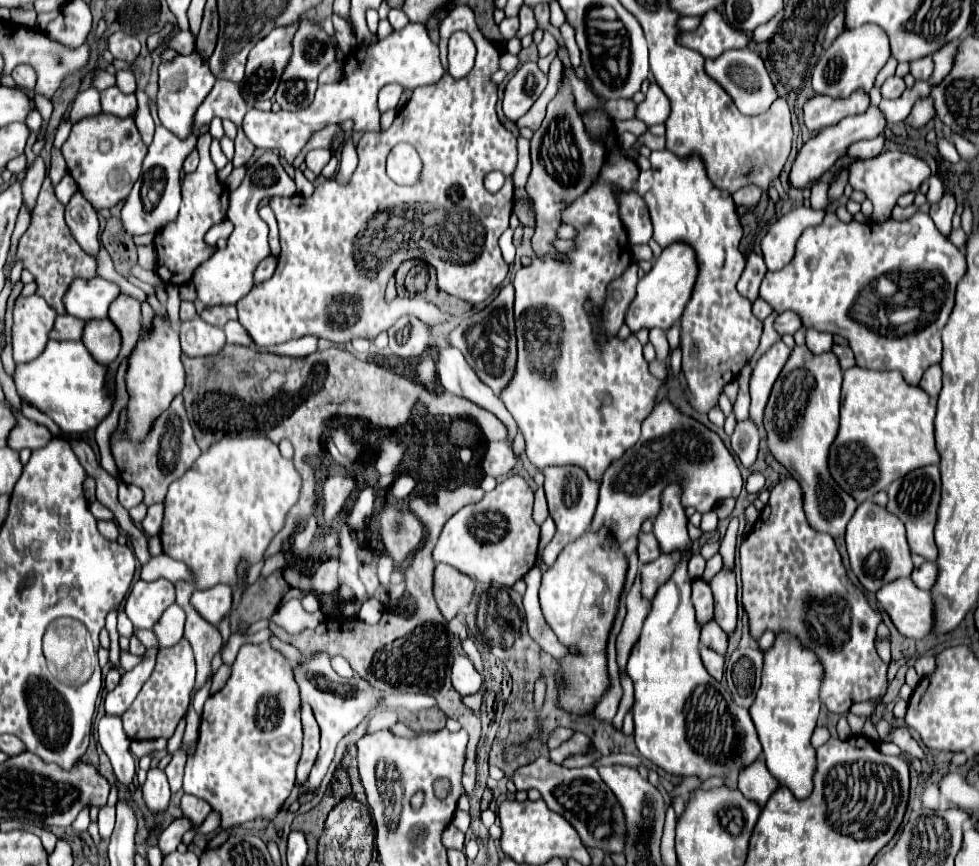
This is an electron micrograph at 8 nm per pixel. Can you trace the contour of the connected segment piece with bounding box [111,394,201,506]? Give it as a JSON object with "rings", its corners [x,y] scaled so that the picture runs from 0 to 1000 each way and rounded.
{"rings":[[[183,455],[177,460],[175,469],[154,490],[152,501],[144,510],[138,510],[136,506],[130,503],[130,492],[132,492],[130,473],[124,473],[122,492],[113,503],[113,524],[122,540],[124,554],[128,559],[138,559],[146,566],[148,584],[166,580],[175,557],[179,557],[183,550],[187,550],[205,524],[203,515],[199,513],[197,494],[195,494],[195,487],[193,487],[189,469],[187,469],[187,457]]]}

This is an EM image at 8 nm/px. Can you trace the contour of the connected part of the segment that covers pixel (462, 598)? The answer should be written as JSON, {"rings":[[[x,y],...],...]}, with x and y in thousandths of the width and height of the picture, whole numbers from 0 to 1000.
{"rings":[[[446,651],[444,693],[455,716],[463,716],[471,702],[479,700],[483,686],[485,686],[485,667],[457,651]]]}

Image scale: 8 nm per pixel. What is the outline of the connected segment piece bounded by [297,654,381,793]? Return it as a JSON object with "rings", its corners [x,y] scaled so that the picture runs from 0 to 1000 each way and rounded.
{"rings":[[[322,755],[320,762],[312,760],[307,774],[309,774],[309,778],[303,778],[303,790],[307,794],[307,808],[318,813],[318,818],[322,822],[322,829],[324,829],[324,836],[328,841],[328,866],[326,866],[326,873],[322,878],[315,901],[307,912],[307,915],[318,916],[327,908],[336,882],[340,878],[344,857],[352,848],[356,848],[361,841],[365,841],[377,827],[377,822],[381,820],[381,815],[389,806],[389,801],[381,801],[381,792],[375,785],[365,783],[365,778],[359,785],[346,783],[340,776],[334,755]]]}

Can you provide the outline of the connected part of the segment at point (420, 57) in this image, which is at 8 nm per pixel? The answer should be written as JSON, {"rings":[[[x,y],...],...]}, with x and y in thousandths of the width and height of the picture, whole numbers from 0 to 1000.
{"rings":[[[416,28],[412,35],[401,37],[399,42],[385,46],[375,55],[363,55],[352,74],[350,90],[342,97],[326,99],[322,115],[316,125],[303,129],[269,129],[256,125],[248,136],[248,152],[258,164],[260,171],[269,173],[285,173],[297,187],[309,173],[309,169],[318,162],[318,155],[330,150],[332,145],[344,143],[355,137],[363,141],[363,150],[367,152],[389,152],[387,127],[385,127],[385,106],[399,95],[410,99],[426,102],[434,97],[444,97],[453,88],[453,76],[448,72],[448,55],[436,42],[432,28]]]}

